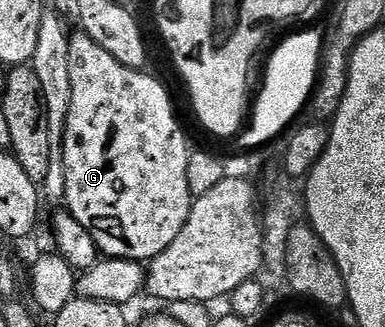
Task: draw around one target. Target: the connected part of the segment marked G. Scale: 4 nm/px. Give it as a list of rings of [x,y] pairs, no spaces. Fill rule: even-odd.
[[[83,32],[70,34],[70,71],[72,72],[72,108],[68,112],[68,120],[64,128],[64,173],[67,177],[67,188],[64,206],[71,216],[75,217],[88,230],[99,251],[107,258],[127,258],[133,262],[145,263],[153,260],[157,254],[164,252],[172,240],[184,228],[190,215],[192,195],[188,188],[188,156],[192,149],[191,143],[186,143],[186,134],[178,123],[178,114],[174,111],[174,102],[170,94],[148,74],[145,69],[133,70],[125,67],[115,56],[106,52],[95,40]]]

